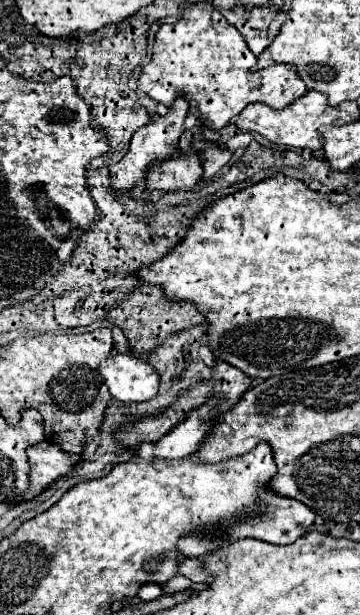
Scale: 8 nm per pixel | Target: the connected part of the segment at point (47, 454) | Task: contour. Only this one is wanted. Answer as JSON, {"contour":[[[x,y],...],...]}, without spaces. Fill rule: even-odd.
{"contour":[[[44,442],[34,448],[28,448],[28,460],[32,464],[32,472],[30,472],[32,488],[28,494],[20,496],[20,500],[38,496],[58,476],[64,476],[80,460],[80,456],[72,456],[62,448],[56,448],[56,444]]]}

